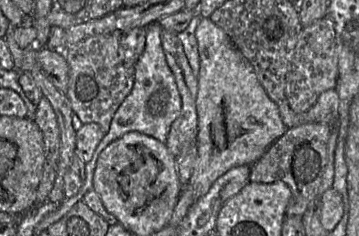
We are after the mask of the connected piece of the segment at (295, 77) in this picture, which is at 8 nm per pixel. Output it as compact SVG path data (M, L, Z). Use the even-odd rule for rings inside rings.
M329 17L303 27L294 49L286 76L285 95L290 107L297 113L307 111L324 91L335 89L338 79L334 23Z

